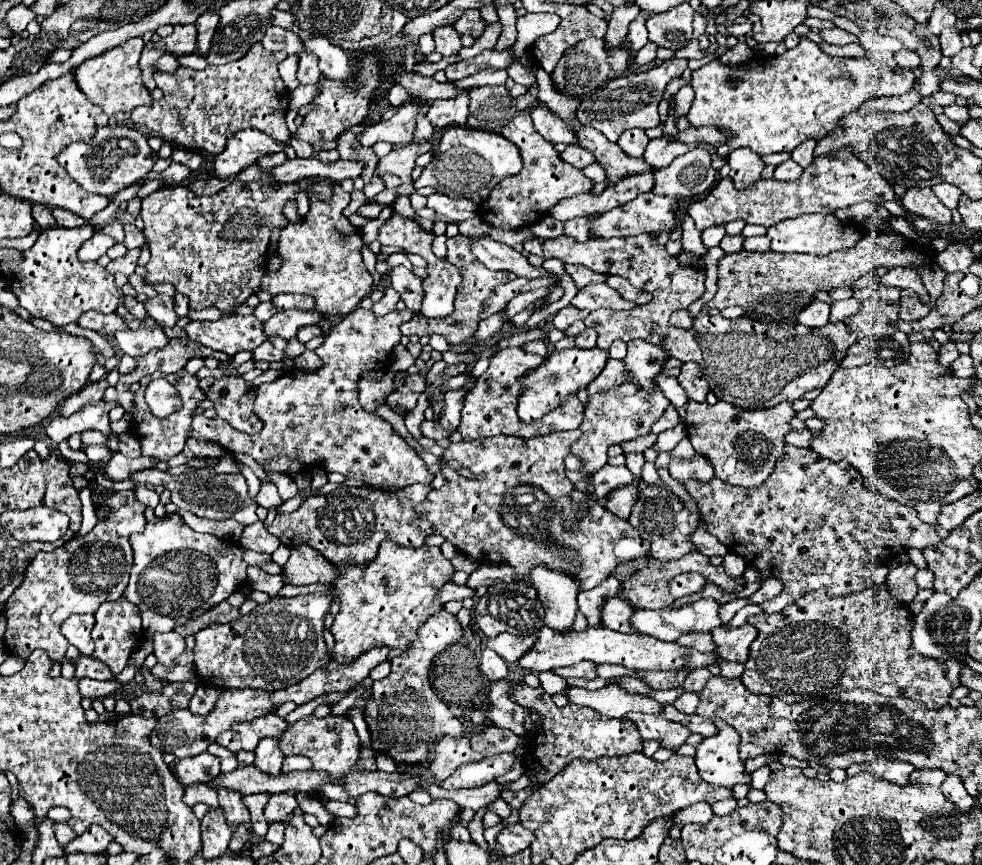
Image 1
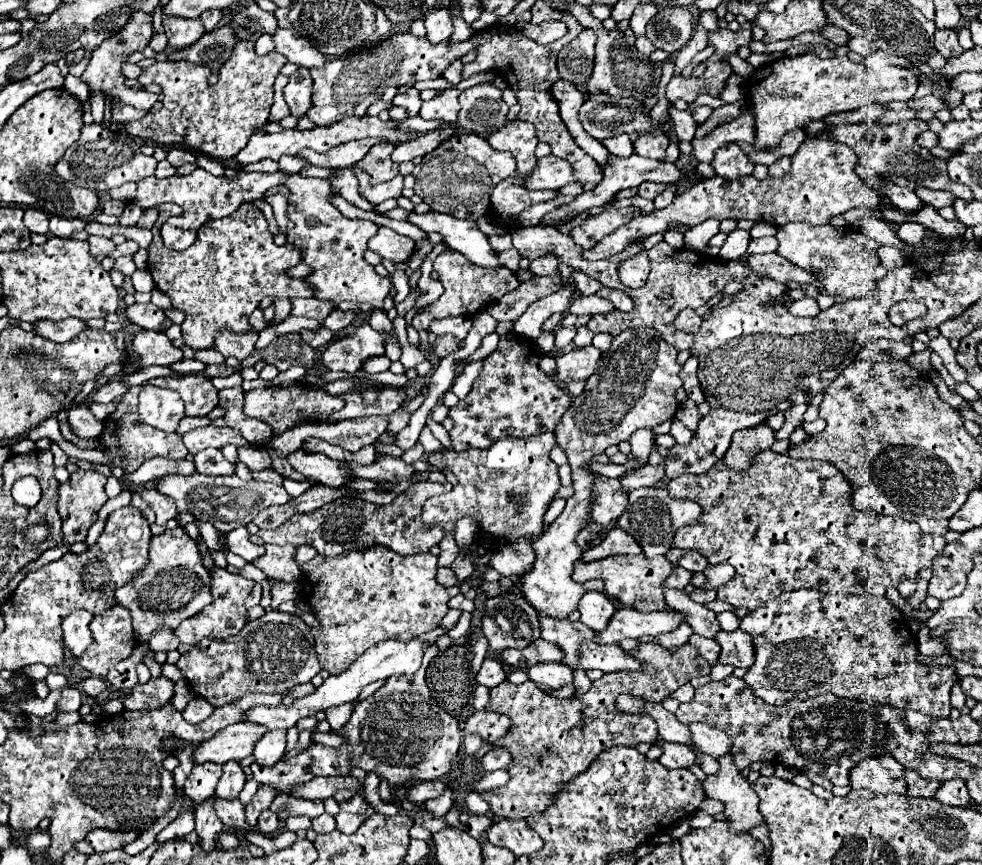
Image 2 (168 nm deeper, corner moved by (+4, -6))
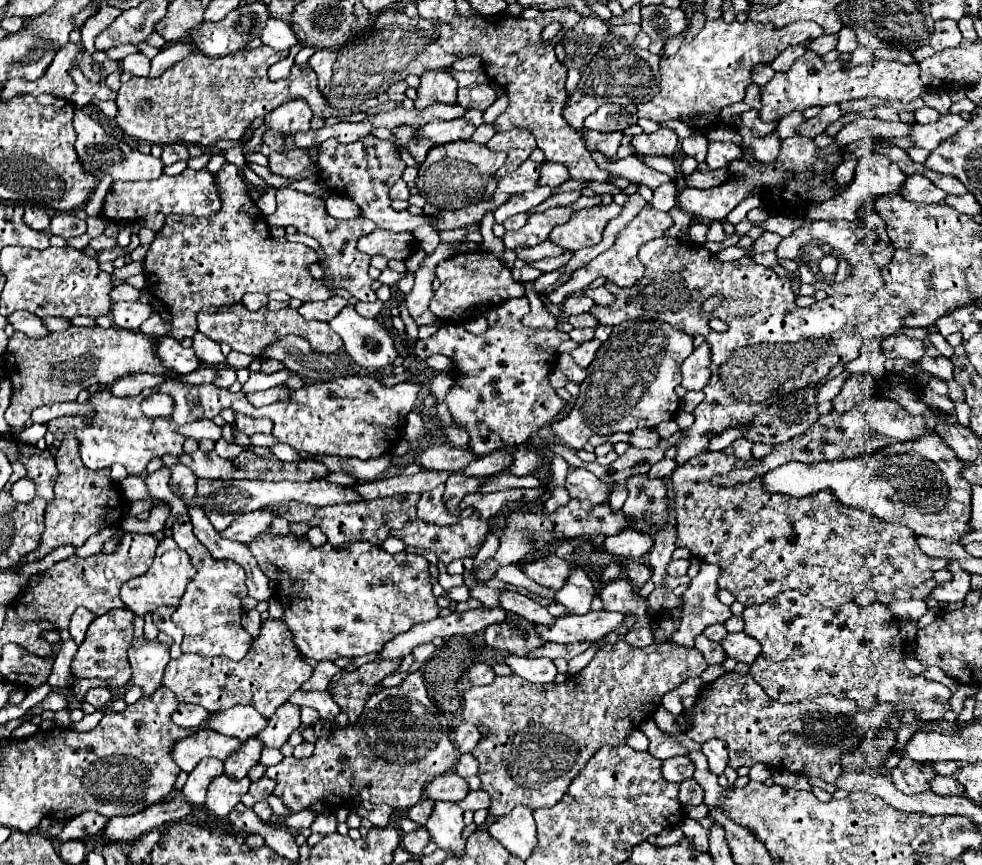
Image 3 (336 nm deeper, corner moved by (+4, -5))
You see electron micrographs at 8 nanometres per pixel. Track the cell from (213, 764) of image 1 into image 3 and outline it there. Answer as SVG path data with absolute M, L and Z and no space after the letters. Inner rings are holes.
M204 758L190 774L182 788L184 798L192 806L202 806L206 798L206 790L214 778L218 778L224 772L224 764L216 758Z

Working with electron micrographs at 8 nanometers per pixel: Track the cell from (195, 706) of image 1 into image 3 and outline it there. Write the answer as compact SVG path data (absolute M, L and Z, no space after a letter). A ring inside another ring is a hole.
M180 704L178 710L172 714L172 720L182 728L194 728L200 726L208 718L208 710L204 710L198 704Z

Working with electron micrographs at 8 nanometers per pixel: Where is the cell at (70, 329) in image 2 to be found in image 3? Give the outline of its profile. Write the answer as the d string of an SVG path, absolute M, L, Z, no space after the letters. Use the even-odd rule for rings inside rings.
M14 312L12 316L8 316L8 322L10 322L16 330L28 334L30 338L46 338L48 334L52 334L50 328L48 328L48 326L42 322L42 318L36 316L36 314Z

